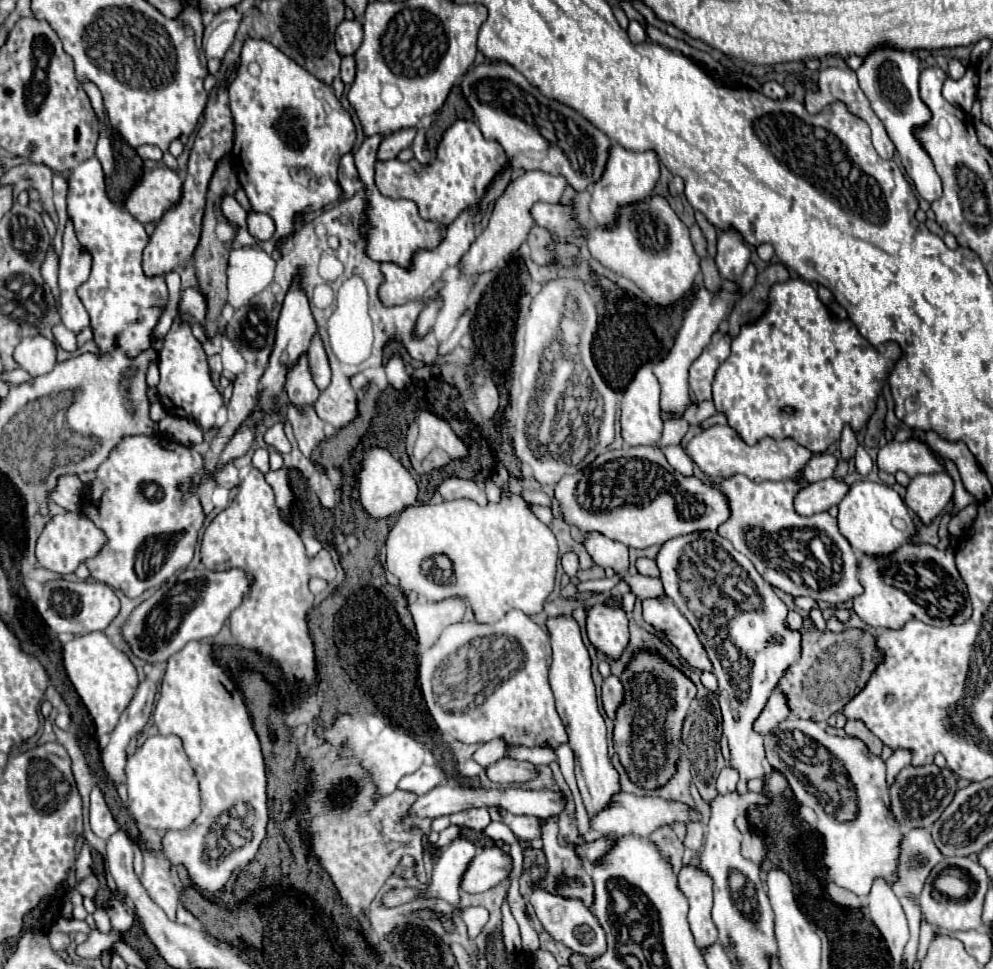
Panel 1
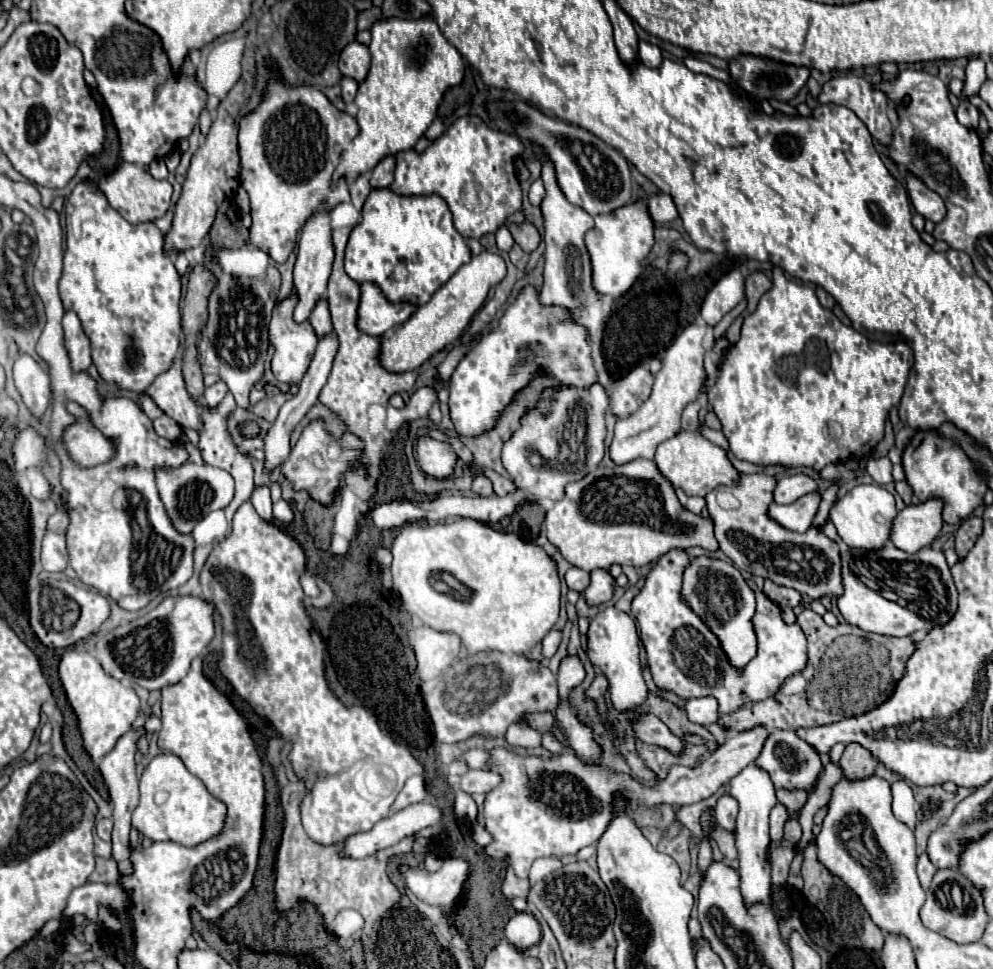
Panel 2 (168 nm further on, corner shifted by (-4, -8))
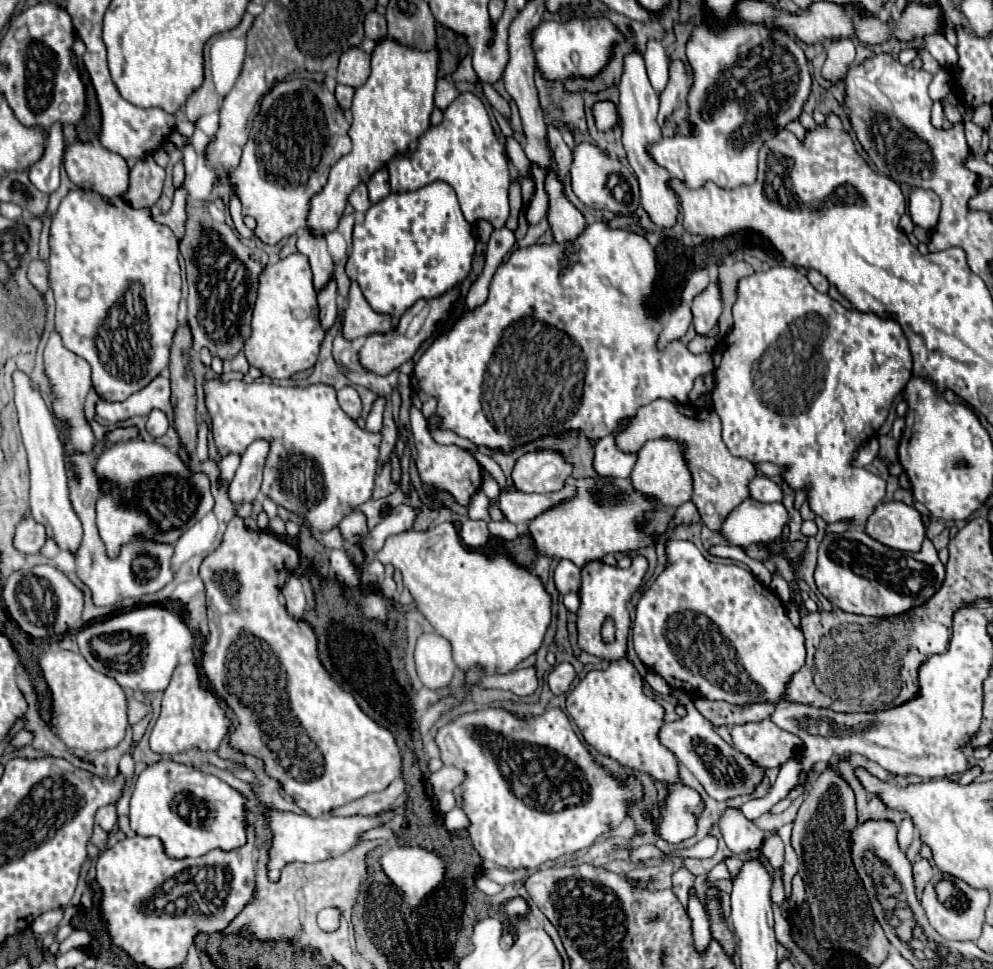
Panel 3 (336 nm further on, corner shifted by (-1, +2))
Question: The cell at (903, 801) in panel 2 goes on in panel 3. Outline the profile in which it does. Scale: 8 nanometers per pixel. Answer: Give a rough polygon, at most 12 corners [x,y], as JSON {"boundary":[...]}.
{"boundary":[[909,816],[899,824],[899,846],[909,848],[915,824]]}

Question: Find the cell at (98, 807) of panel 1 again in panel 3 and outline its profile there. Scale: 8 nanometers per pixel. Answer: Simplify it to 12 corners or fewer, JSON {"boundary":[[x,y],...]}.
{"boundary":[[115,804],[103,806],[95,822],[109,832],[117,822]]}

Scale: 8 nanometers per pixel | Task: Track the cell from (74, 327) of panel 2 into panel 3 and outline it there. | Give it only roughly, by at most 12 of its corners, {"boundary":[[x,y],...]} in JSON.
{"boundary":[[45,346],[53,410],[67,424],[67,452],[89,452],[95,436],[83,416],[91,368],[63,348]]}

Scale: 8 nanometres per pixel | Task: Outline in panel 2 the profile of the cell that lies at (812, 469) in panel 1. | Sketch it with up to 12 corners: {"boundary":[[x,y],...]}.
{"boundary":[[804,474],[782,476],[774,488],[776,504],[792,504],[816,490]]}

